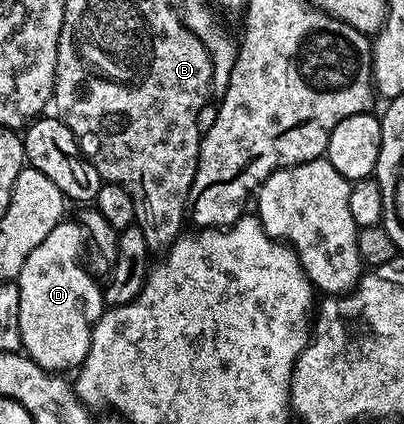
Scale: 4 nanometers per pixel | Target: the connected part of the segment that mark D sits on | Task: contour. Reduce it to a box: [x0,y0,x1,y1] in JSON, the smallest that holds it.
[17,219,105,371]

